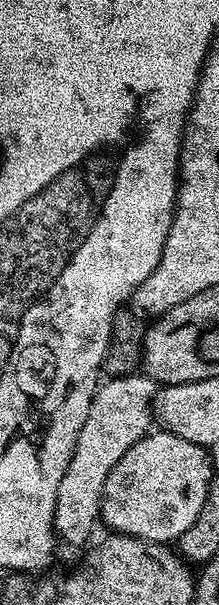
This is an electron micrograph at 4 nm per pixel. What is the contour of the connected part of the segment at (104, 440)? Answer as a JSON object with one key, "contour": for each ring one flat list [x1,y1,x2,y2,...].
{"contour":[[143,373,109,378,97,386,90,413,86,413,86,425,82,425,82,433,78,433,70,465,66,465,66,473,62,473,62,482,58,484,54,521,57,536,63,542,64,539,68,543,86,542,96,523,101,522,100,498,104,492,106,477,110,469,118,465,126,449,130,449,149,434,154,423,152,401,157,390,158,384]]}

